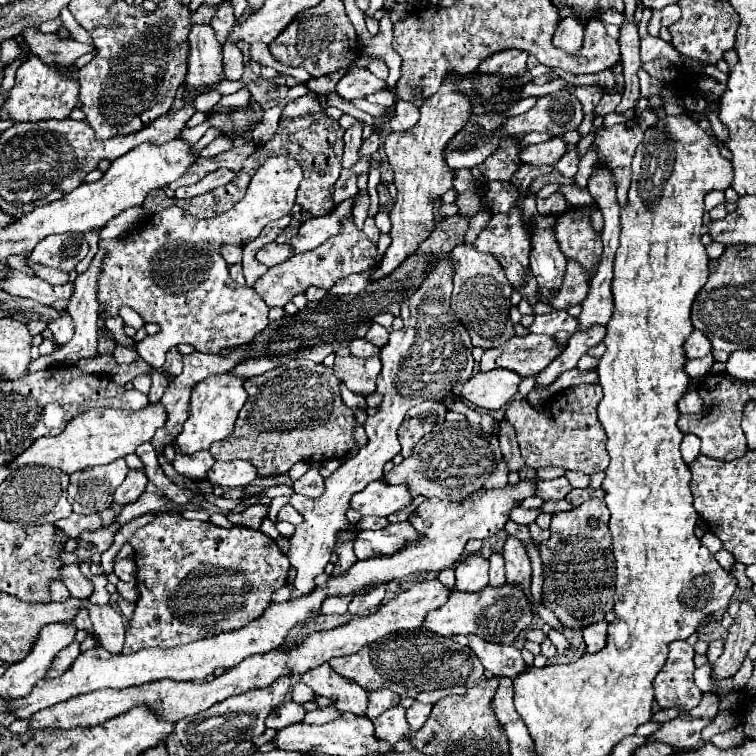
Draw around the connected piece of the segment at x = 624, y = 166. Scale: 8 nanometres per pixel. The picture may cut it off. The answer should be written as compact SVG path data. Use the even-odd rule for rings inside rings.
M646 110L638 116L638 124L632 130L626 130L624 124L606 128L602 126L596 132L594 146L598 150L598 162L606 164L616 178L618 186L618 202L620 206L626 204L626 192L630 188L630 162L634 156L636 146L642 140L642 134L654 126L658 116L652 110Z

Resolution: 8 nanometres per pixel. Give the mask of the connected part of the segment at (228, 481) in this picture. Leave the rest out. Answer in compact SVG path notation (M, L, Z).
M246 460L216 462L206 474L206 480L210 484L222 486L222 488L248 486L254 478L256 478L256 468L252 464L248 464Z

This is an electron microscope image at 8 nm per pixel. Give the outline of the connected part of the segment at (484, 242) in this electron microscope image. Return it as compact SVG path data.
M516 204L512 206L506 214L498 214L498 218L490 218L490 222L484 226L484 230L478 234L474 248L478 252L486 252L492 254L498 264L504 268L508 282L514 288L522 288L526 284L526 274L530 272L528 266L528 254L530 254L530 232L524 226L524 218L522 218L522 208Z

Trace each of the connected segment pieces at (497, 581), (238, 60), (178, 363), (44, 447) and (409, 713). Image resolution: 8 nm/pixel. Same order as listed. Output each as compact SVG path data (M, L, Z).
M492 554L490 556L490 586L498 588L504 586L504 558L500 554Z
M228 42L224 48L224 76L226 80L240 80L242 72L244 72L244 56L240 52L240 48L232 42Z
M172 348L168 354L166 354L166 362L164 362L164 372L166 374L172 374L172 376L178 376L182 372L182 354Z
M148 404L140 410L116 410L116 408L92 408L82 412L74 420L68 422L60 436L40 438L28 450L24 450L16 460L12 460L12 468L20 468L26 464L42 464L60 468L68 474L84 470L96 464L108 464L126 454L134 454L136 448L144 442L150 442L154 432L166 424L166 408L158 404Z
M418 700L406 710L406 720L408 720L408 724L410 724L410 730L404 734L404 740L410 740L410 736L416 734L416 732L424 726L424 722L426 722L428 716L430 716L430 712L432 712L432 704L422 704L422 702L418 702Z

